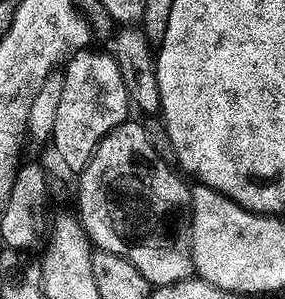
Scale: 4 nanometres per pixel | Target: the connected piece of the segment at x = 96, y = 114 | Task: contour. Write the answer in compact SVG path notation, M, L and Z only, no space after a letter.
M95 50L79 51L66 64L61 75L61 105L57 105L57 122L50 137L60 161L74 173L82 172L110 131L128 122L127 110L133 107L117 61L106 50Z

